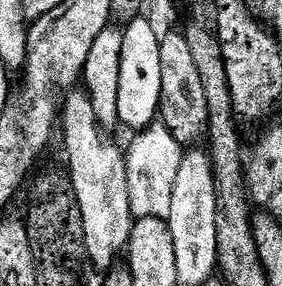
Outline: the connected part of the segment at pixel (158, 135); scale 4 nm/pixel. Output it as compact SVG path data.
M155 123L149 129L143 129L125 150L126 170L128 171L128 199L135 218L170 216L170 196L176 183L176 175L180 171L180 163L184 156L182 146L166 126Z

